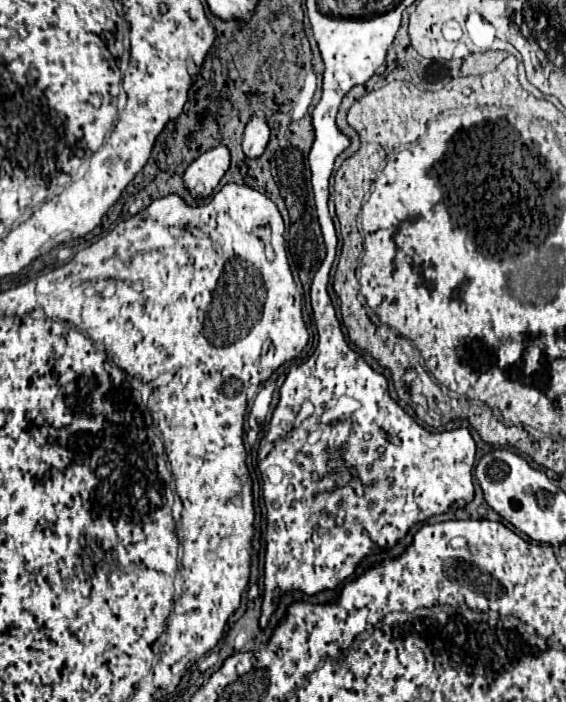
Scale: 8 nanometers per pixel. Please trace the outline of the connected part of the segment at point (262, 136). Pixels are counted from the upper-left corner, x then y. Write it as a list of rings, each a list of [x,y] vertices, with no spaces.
[[[253,114],[251,120],[245,126],[245,138],[243,138],[243,152],[249,158],[257,158],[263,154],[267,142],[269,142],[269,124],[265,118]]]

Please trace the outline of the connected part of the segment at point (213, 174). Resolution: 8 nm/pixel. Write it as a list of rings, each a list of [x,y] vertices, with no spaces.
[[[219,144],[201,154],[185,172],[185,184],[195,198],[209,198],[223,174],[229,170],[229,148]]]

